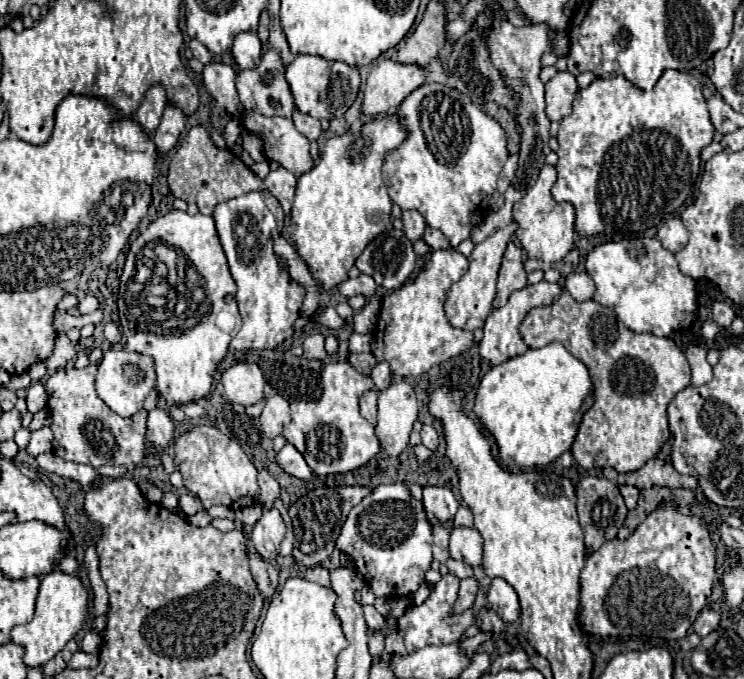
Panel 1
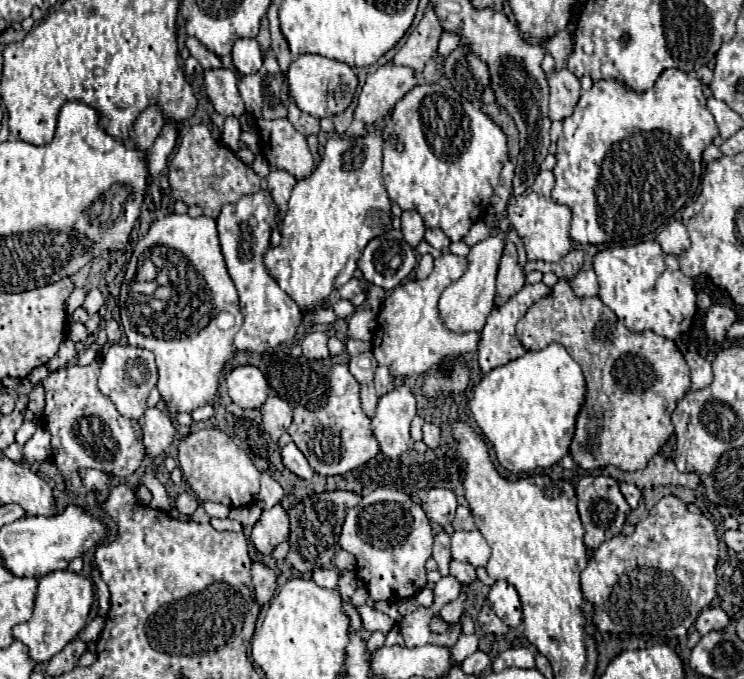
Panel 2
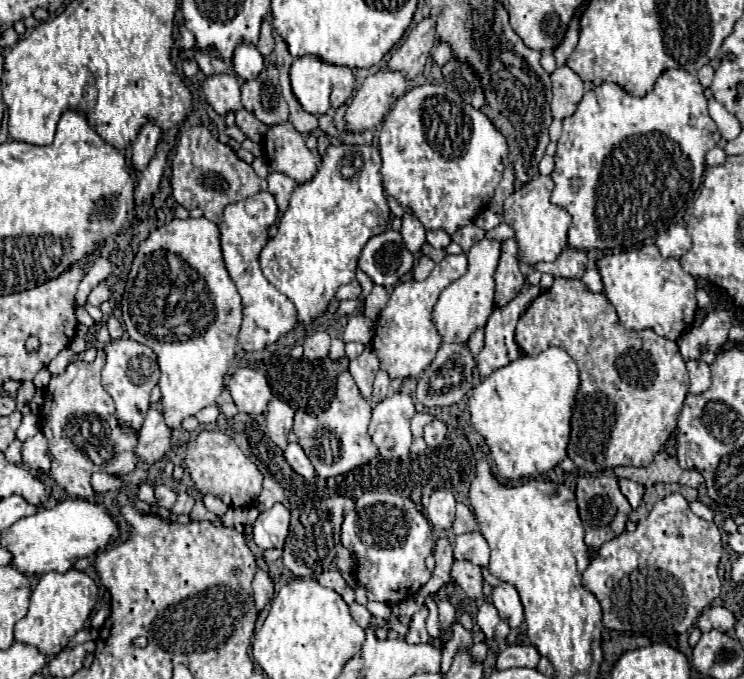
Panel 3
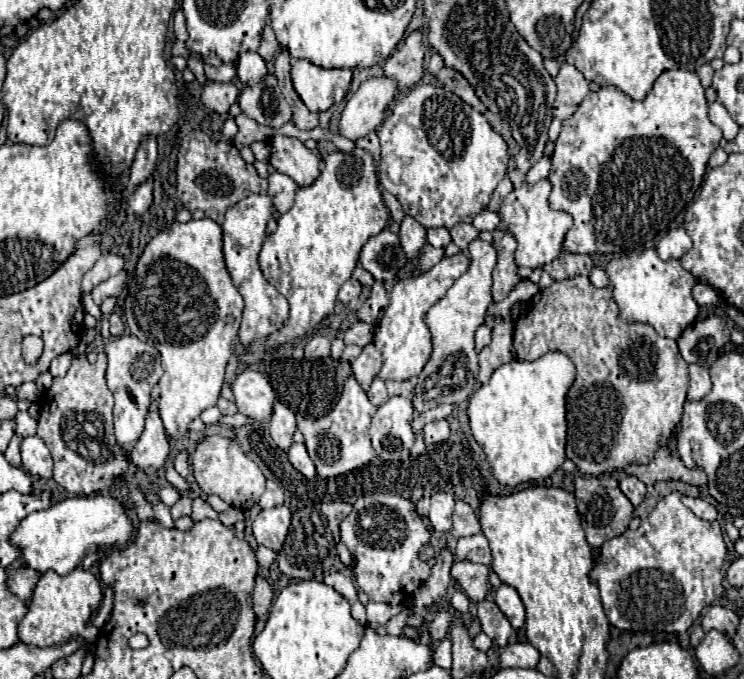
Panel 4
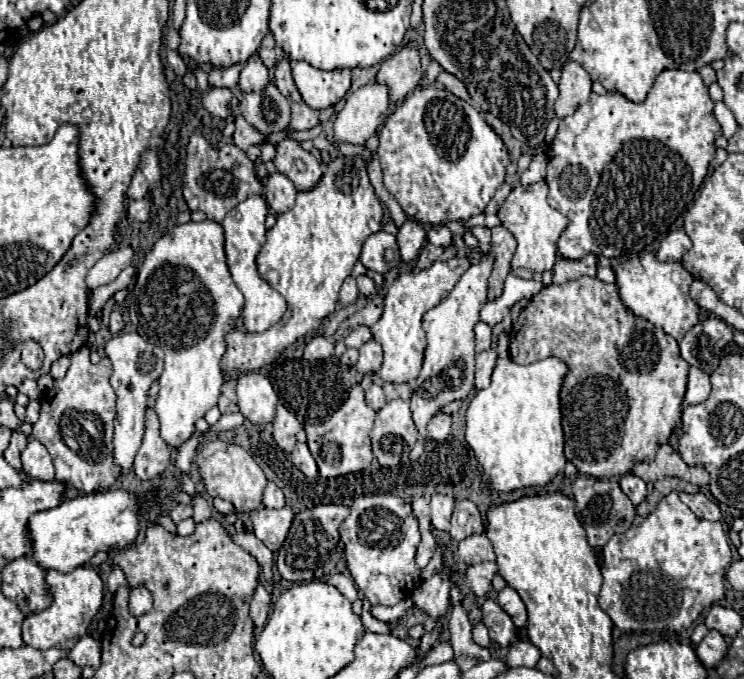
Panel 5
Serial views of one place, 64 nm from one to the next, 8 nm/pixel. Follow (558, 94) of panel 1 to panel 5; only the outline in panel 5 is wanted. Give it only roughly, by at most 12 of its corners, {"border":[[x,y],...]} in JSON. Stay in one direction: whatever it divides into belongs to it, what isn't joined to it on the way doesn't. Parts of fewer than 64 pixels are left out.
{"border":[[568,62],[562,68],[556,116],[576,112],[592,92],[588,72]]}

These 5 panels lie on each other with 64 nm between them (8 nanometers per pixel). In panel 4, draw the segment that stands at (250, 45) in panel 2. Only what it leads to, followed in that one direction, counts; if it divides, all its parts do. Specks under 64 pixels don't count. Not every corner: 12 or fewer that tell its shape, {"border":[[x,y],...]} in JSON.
{"border":[[258,52],[240,54],[238,80],[260,84],[268,74]]}

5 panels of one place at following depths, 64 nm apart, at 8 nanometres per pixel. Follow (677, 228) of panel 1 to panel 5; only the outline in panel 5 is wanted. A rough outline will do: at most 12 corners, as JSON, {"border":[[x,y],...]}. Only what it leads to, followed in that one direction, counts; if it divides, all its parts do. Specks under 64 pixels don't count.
{"border":[[676,230],[662,240],[656,258],[680,262],[690,248],[688,234]]}

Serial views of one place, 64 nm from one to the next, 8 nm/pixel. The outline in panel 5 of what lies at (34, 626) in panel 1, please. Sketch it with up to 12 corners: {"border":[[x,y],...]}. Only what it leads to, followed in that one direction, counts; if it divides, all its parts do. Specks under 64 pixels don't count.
{"border":[[92,566],[48,570],[54,602],[22,624],[24,644],[70,650],[102,608]]}

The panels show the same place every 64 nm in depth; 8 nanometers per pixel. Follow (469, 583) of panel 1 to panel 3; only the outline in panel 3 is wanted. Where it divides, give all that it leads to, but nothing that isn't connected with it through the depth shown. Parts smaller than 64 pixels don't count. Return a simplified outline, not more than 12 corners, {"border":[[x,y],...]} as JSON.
{"border":[[440,600],[440,628],[452,626],[456,608],[448,600]]}

